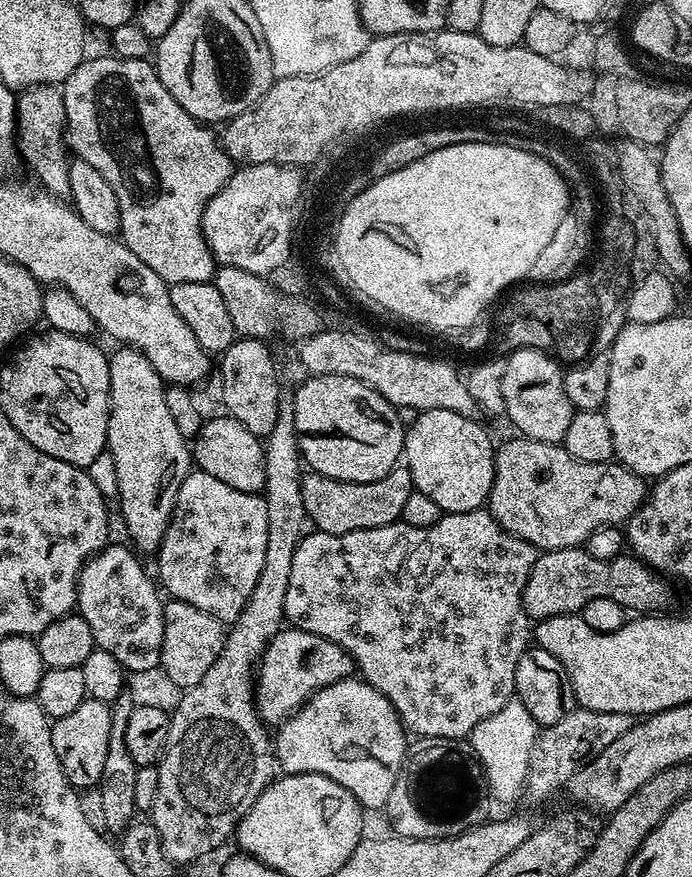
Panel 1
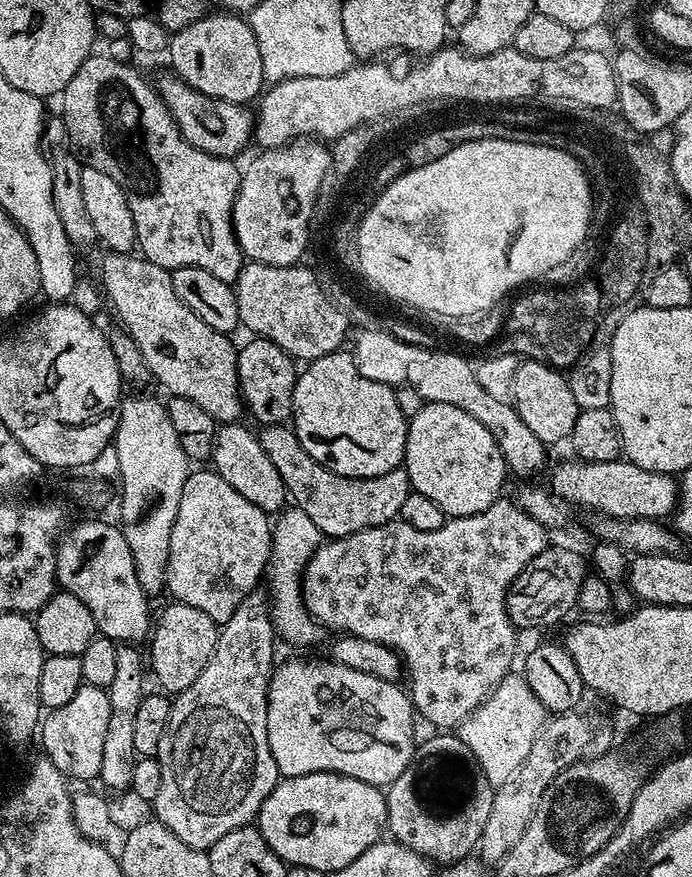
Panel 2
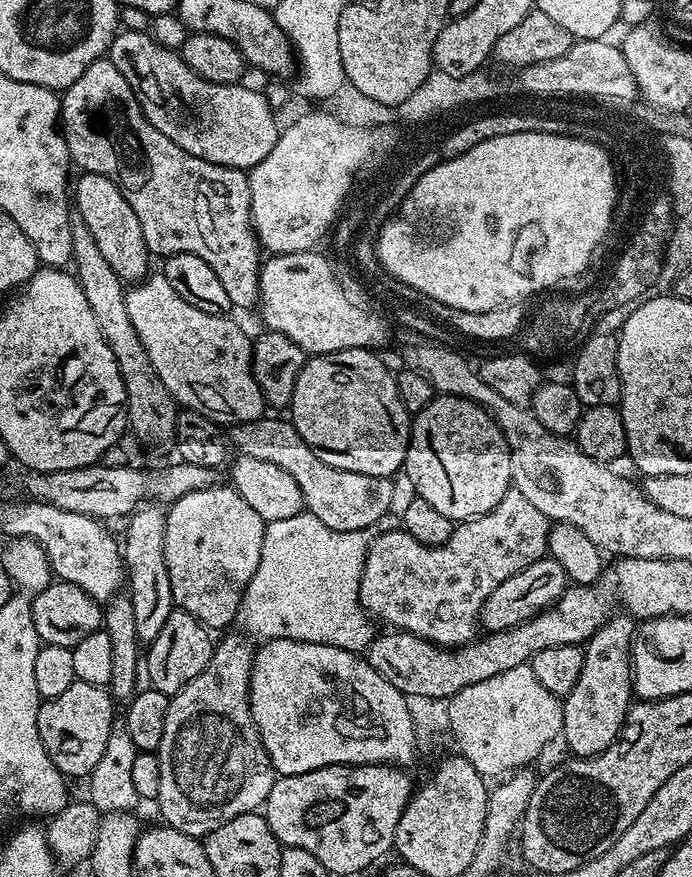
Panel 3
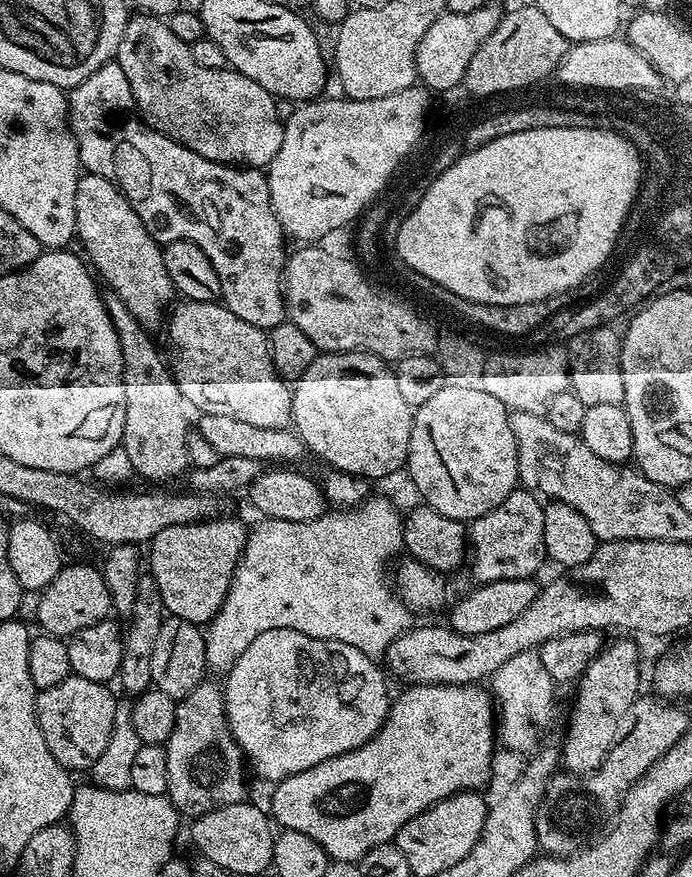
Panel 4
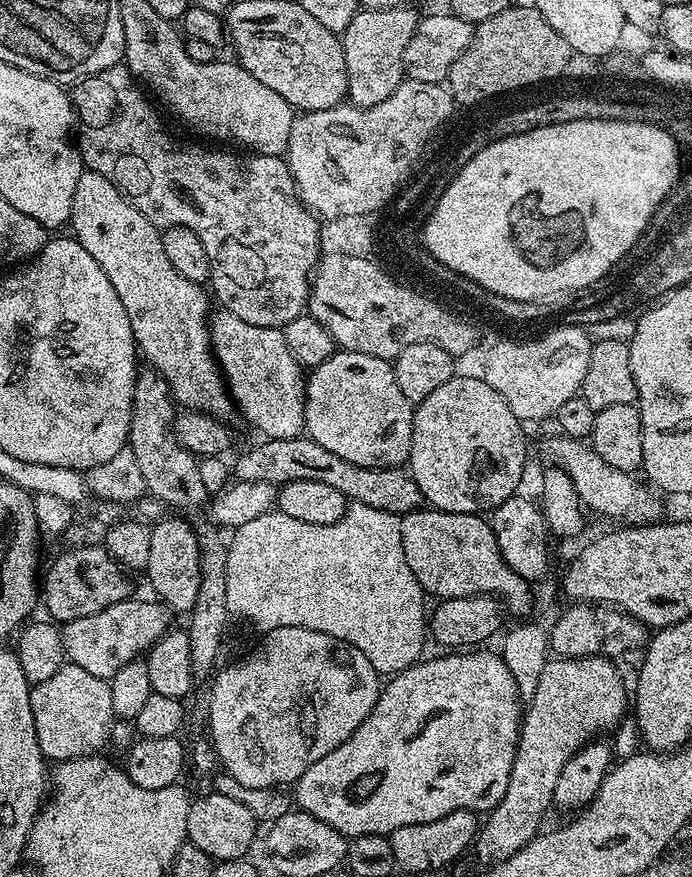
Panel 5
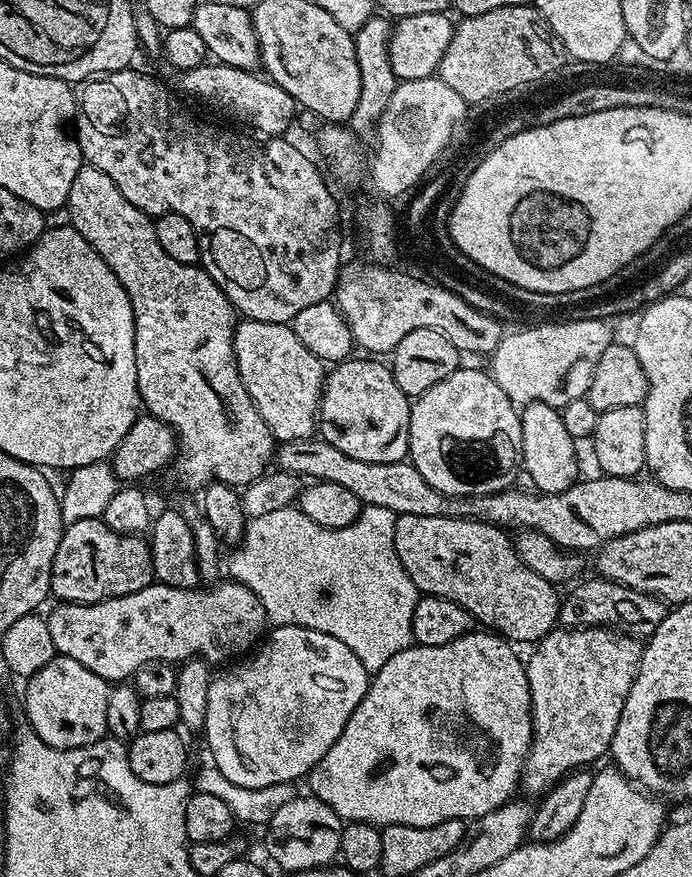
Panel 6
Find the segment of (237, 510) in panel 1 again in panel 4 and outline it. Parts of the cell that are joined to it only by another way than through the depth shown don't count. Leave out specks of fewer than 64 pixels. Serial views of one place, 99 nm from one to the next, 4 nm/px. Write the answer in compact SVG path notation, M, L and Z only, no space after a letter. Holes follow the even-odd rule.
M224 519L203 520L201 524L175 524L151 540L146 564L152 567L150 574L158 586L158 594L162 594L168 616L206 626L223 606L242 544L241 537L236 537L235 522Z

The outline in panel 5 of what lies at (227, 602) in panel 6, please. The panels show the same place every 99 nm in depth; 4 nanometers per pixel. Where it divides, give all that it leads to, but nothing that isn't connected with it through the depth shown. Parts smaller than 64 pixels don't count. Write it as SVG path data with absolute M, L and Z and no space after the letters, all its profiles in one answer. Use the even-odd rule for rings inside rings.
M136 599L111 604L106 610L98 610L98 614L86 614L86 618L74 618L63 625L62 646L67 663L82 666L89 674L109 681L126 662L143 657L169 631L170 612L159 599Z

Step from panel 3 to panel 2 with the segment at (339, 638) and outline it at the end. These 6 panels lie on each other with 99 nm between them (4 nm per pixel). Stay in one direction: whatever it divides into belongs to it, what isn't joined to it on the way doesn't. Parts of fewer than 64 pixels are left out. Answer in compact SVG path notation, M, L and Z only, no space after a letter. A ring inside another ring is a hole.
M288 506L275 517L272 524L272 549L268 555L266 569L266 595L270 601L272 625L275 626L277 637L283 643L285 640L288 644L316 644L326 635L324 625L316 621L304 608L302 591L304 568L321 543L318 526L314 526L314 522L306 518L306 510Z

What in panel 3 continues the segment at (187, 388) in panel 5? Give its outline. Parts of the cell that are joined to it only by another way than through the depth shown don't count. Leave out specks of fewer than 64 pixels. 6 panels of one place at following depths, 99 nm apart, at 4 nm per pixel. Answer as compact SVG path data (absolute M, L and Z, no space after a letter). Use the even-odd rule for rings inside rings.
M84 172L74 180L74 210L78 218L86 222L90 234L94 234L100 253L106 257L107 264L125 282L139 282L149 275L148 260L150 253L146 238L142 238L142 226L138 214L130 210L124 191L110 178L102 174Z

